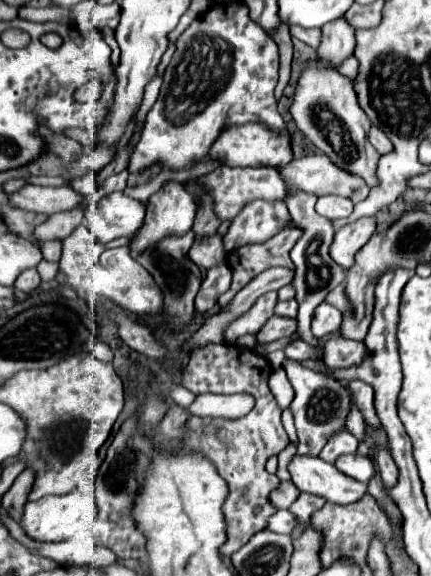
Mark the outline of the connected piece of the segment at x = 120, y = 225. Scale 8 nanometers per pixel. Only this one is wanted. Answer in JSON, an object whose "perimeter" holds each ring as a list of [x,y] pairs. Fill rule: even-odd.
{"perimeter":[[[115,191],[103,197],[99,203],[99,209],[98,205],[89,207],[89,198],[87,198],[84,216],[86,213],[95,214],[98,211],[99,217],[89,217],[89,227],[91,227],[91,233],[101,243],[109,243],[117,237],[133,235],[143,225],[143,217],[145,217],[143,203],[123,195],[121,191]]]}

